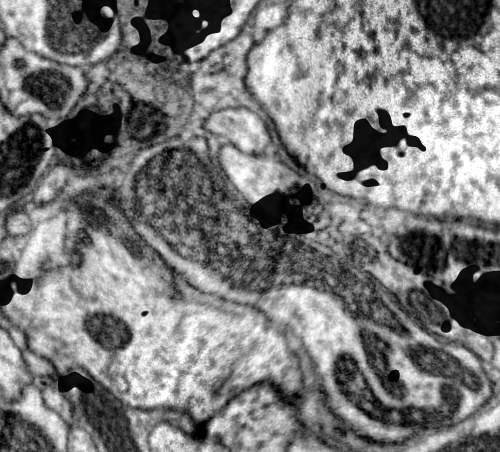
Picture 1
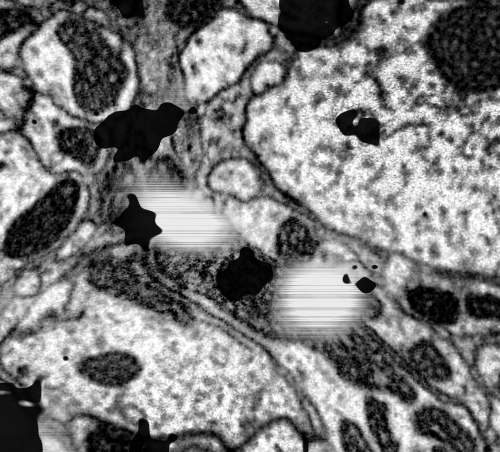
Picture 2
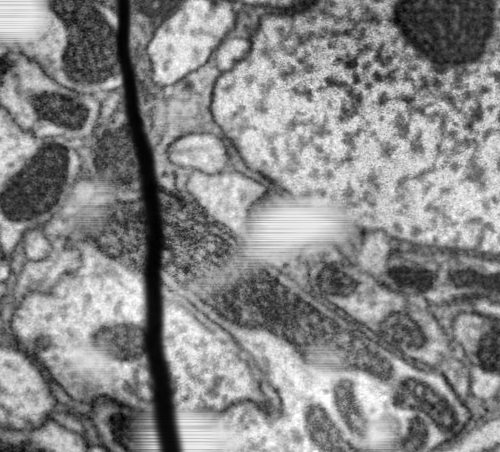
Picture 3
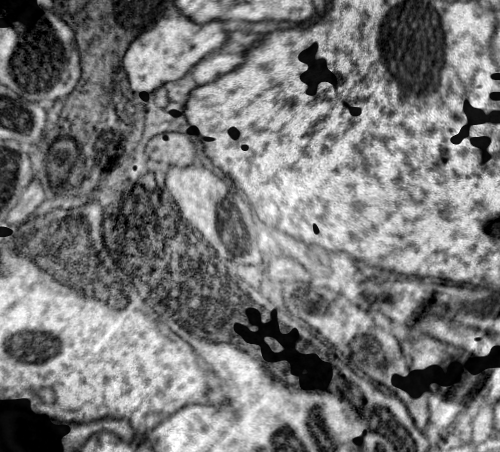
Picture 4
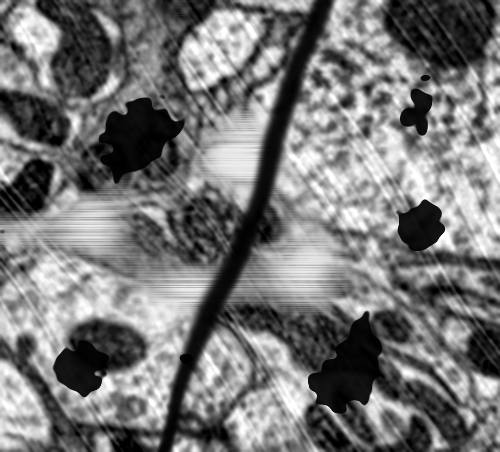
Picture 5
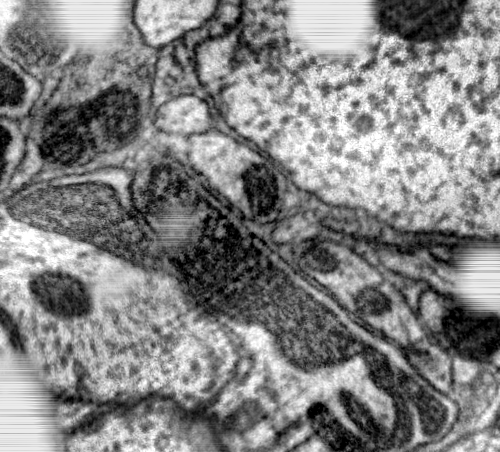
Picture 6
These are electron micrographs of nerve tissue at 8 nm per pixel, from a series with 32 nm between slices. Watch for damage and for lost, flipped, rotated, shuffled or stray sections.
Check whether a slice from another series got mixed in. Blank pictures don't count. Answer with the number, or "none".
none

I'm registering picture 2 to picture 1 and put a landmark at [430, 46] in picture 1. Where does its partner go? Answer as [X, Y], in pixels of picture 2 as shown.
[451, 100]

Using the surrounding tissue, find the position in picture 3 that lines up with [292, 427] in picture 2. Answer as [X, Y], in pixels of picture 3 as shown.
[254, 412]

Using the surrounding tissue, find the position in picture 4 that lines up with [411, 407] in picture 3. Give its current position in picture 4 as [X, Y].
[376, 432]

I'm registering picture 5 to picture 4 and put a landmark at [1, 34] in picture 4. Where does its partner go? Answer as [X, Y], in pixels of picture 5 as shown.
[48, 32]

